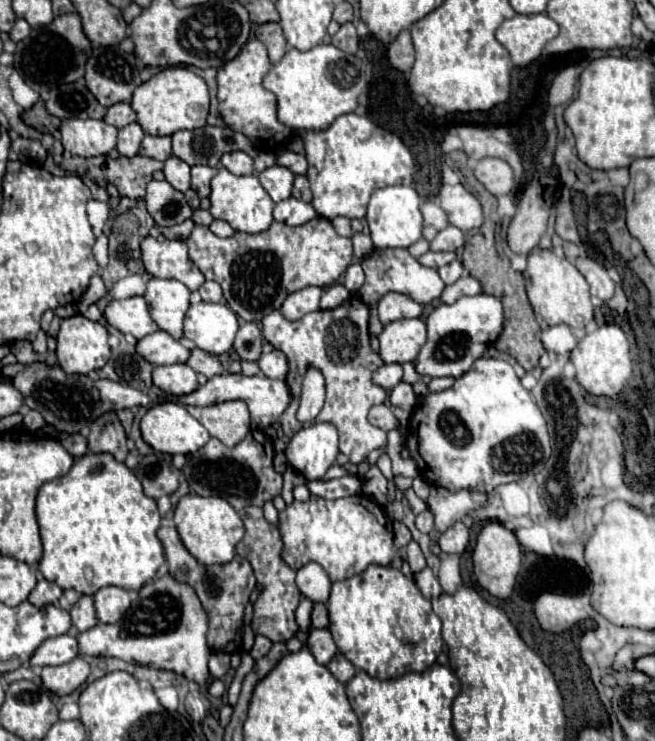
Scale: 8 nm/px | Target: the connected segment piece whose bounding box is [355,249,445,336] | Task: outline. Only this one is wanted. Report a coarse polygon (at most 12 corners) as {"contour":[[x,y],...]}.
{"contour":[[375,249],[361,261],[365,283],[355,295],[369,307],[378,336],[377,301],[387,291],[419,305],[445,289],[437,269],[407,249]]}

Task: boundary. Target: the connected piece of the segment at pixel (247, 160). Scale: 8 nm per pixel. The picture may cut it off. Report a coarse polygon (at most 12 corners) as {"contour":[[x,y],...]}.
{"contour":[[231,151],[221,165],[233,175],[253,175],[253,159],[245,151]]}

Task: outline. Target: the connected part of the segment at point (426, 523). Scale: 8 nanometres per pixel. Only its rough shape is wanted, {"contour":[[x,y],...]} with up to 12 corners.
{"contour":[[429,511],[415,517],[415,527],[421,533],[431,533],[433,517]]}

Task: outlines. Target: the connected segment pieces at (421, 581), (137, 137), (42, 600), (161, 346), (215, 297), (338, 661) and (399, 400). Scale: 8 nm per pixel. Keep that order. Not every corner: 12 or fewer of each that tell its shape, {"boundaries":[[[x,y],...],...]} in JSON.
{"boundaries":[[[429,567],[417,573],[417,587],[427,599],[443,593]],[[139,123],[119,129],[117,151],[135,157],[141,147],[143,129]],[[41,579],[29,595],[35,607],[55,605],[59,585]],[[165,331],[137,341],[151,365],[185,363],[189,349]],[[215,281],[199,287],[201,299],[211,303],[223,301],[221,287]],[[341,653],[327,663],[341,683],[357,673]],[[399,383],[389,393],[393,407],[413,411],[417,395],[409,383]]]}

